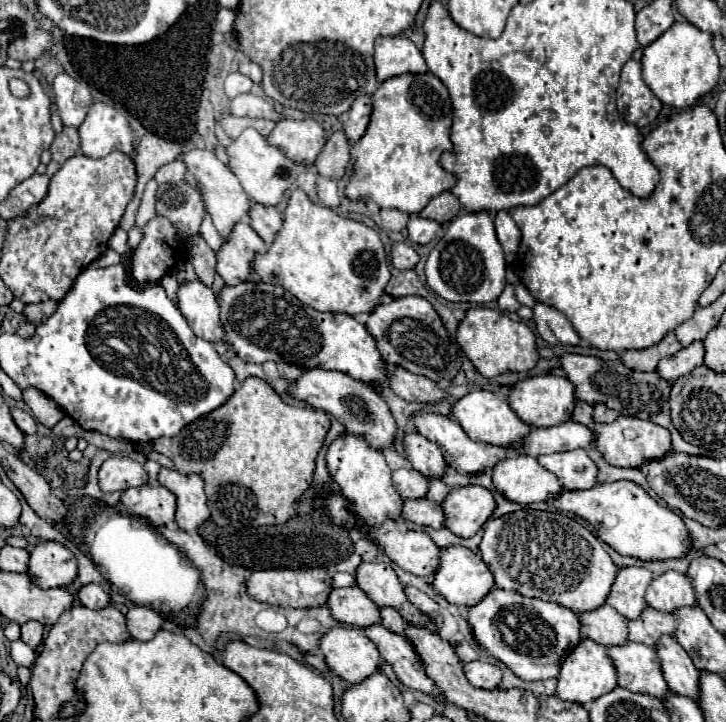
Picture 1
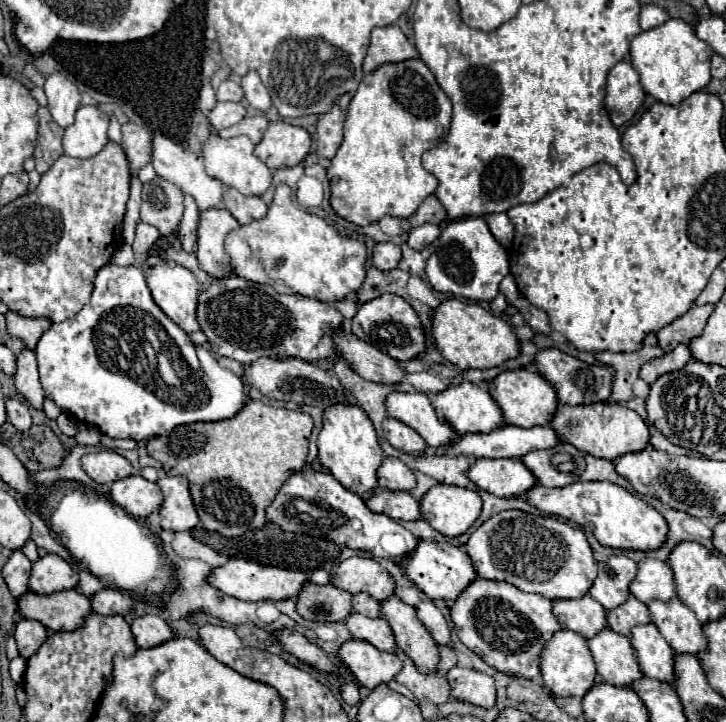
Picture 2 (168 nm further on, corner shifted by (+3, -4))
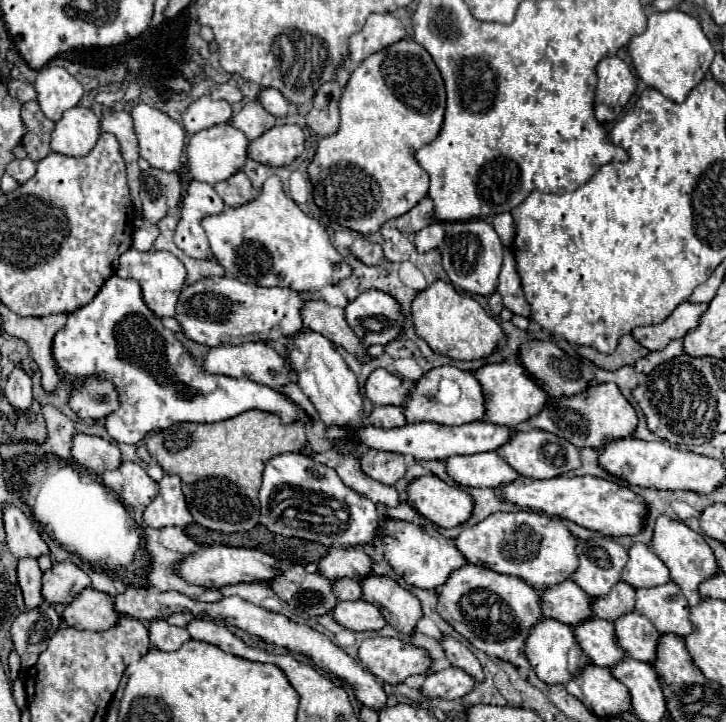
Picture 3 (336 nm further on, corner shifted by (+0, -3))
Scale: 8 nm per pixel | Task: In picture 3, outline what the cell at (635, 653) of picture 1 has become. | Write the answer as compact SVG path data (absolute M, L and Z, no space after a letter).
M589 618L573 626L573 634L581 650L591 658L593 664L611 668L617 664L625 654L623 648L617 646L615 626L613 622L601 618Z

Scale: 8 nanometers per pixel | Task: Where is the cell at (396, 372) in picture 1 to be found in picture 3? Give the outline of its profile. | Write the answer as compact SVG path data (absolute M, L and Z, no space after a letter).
M305 300L303 302L303 326L307 330L321 332L333 344L339 344L347 352L357 354L359 360L365 358L367 348L363 348L359 338L351 332L345 320L343 308L333 308L321 300Z

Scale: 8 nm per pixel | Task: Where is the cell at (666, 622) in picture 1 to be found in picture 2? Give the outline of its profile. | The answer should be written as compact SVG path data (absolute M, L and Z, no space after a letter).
M630 595L626 599L626 603L622 603L620 607L608 611L608 625L612 631L628 637L632 635L632 627L640 625L640 623L650 623L650 611L644 603L640 603L634 595Z

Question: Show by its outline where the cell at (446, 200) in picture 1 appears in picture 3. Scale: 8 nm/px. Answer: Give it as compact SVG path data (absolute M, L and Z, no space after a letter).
M423 198L421 202L417 202L407 214L399 216L395 220L395 226L399 232L403 234L415 234L419 230L423 230L425 226L429 226L431 222L435 222L435 214L433 214L433 202L431 198Z

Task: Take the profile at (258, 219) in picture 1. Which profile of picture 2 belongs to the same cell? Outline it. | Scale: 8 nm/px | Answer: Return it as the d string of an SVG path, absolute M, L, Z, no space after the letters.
M228 189L224 195L224 209L228 209L240 225L248 225L256 219L264 219L268 207L260 197L240 195L236 189Z

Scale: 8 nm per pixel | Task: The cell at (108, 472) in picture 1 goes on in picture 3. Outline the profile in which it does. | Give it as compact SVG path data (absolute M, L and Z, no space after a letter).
M77 432L73 436L71 456L77 464L85 466L93 474L115 470L121 464L121 452L113 442L101 436L89 436L83 432Z

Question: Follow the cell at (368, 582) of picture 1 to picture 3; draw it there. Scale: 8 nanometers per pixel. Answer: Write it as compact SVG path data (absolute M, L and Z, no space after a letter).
M329 548L327 556L319 560L319 574L337 580L337 578L353 578L371 574L371 558L359 548Z

